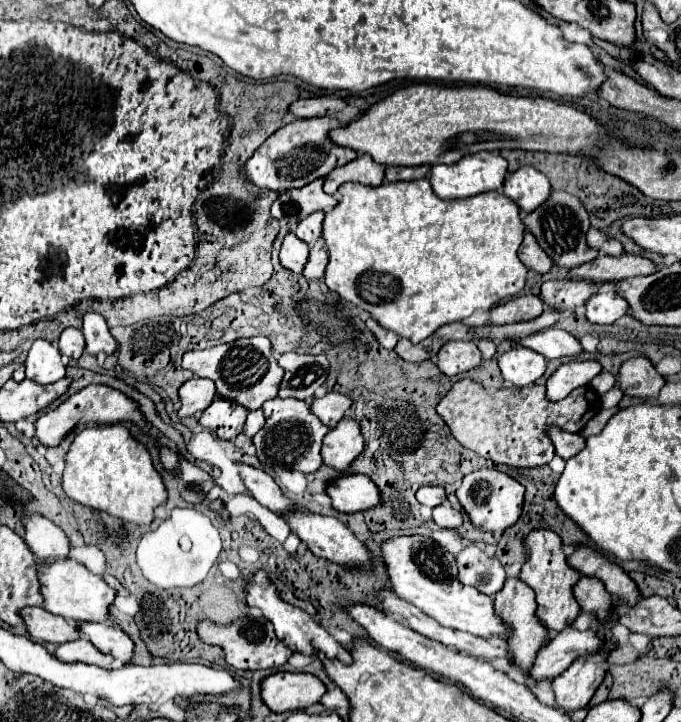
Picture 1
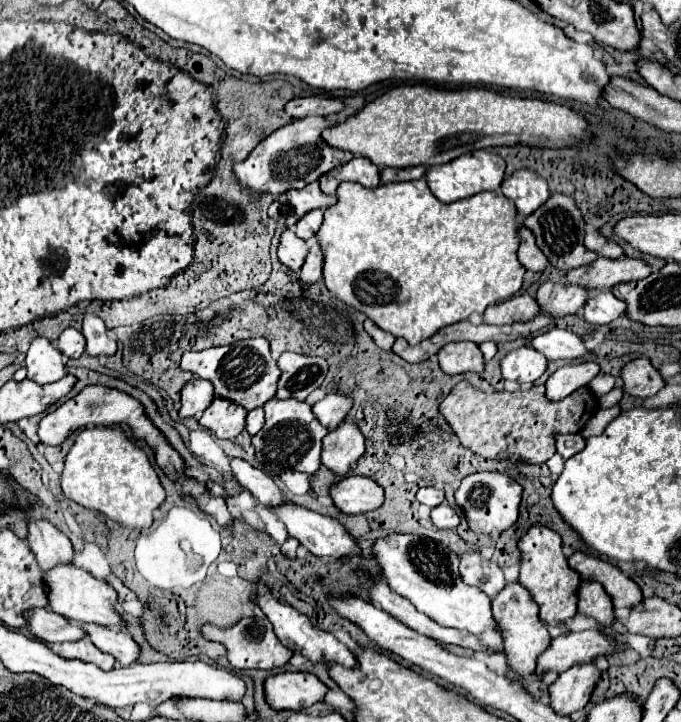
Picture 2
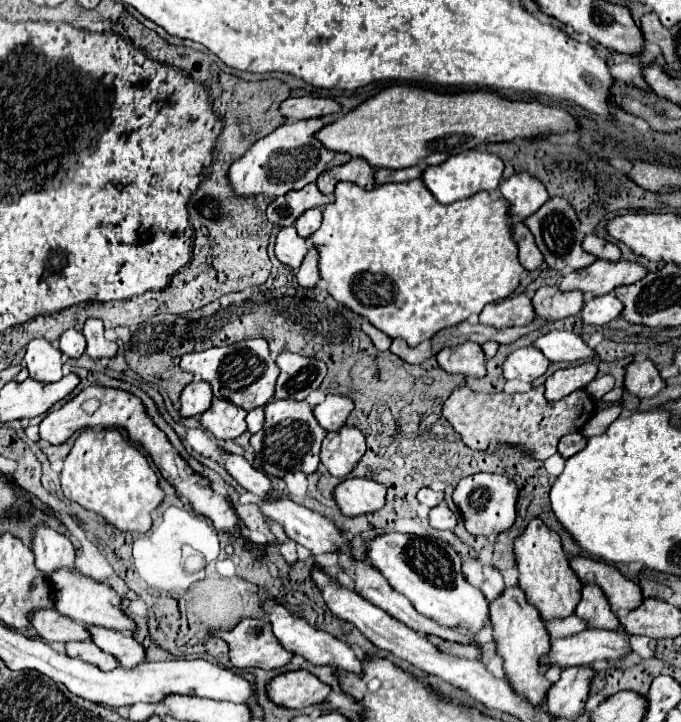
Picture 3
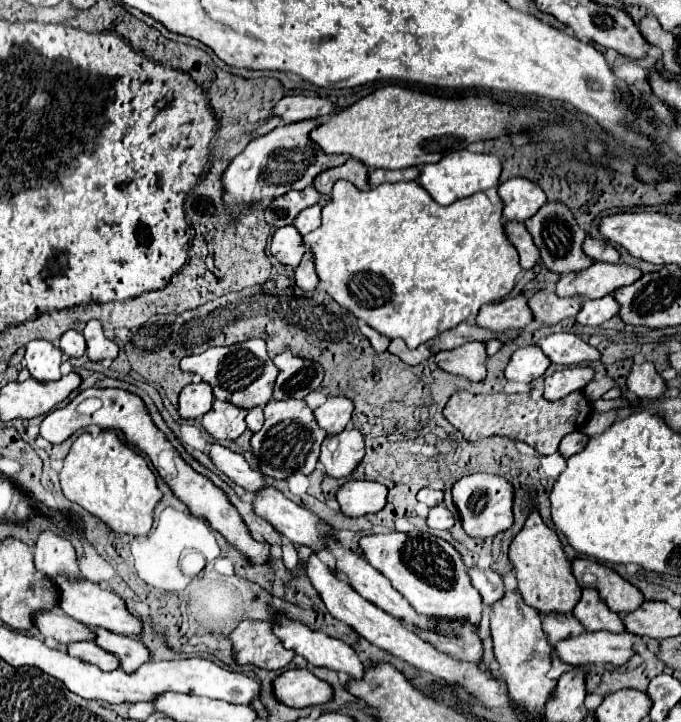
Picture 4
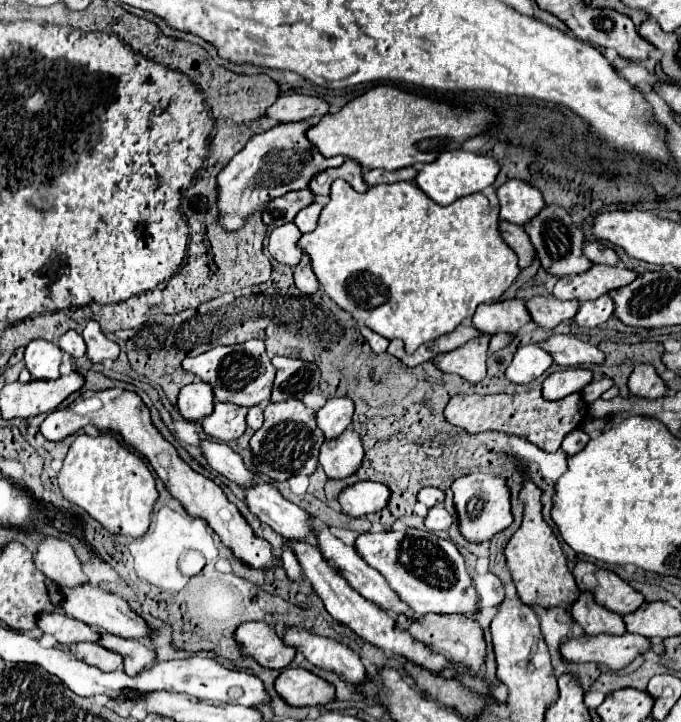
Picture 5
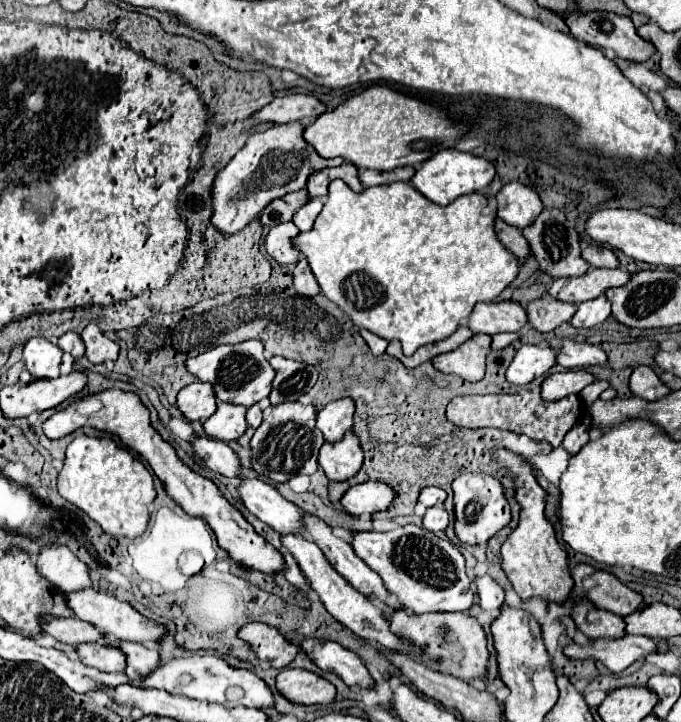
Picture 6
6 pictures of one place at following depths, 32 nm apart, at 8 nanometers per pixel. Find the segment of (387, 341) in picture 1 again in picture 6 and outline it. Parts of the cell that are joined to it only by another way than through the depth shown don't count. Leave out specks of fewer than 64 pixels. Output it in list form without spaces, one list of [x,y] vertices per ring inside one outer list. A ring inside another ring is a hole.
[[[360,330],[360,334],[362,334],[362,338],[366,340],[366,344],[370,346],[370,350],[372,350],[372,354],[374,356],[380,356],[380,354],[384,354],[386,352],[386,346],[388,346],[388,342],[384,340],[384,338],[380,338],[380,336],[376,336],[374,332],[370,332],[370,330]]]

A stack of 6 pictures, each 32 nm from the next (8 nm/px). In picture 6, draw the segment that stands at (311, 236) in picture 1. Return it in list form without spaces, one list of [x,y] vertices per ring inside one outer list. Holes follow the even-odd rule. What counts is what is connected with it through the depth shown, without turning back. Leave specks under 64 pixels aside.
[[[312,198],[308,204],[304,204],[292,218],[292,222],[300,228],[300,232],[306,232],[314,226],[314,220],[316,216],[320,214],[322,210],[322,200],[320,198]]]

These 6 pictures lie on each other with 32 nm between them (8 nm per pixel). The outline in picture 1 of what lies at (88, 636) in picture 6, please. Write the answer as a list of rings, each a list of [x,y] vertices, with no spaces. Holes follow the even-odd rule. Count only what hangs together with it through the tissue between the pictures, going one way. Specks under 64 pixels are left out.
[[[22,608],[20,616],[26,624],[28,634],[38,642],[70,642],[80,638],[80,630],[76,628],[76,622],[68,622],[56,614],[46,612],[44,608]]]

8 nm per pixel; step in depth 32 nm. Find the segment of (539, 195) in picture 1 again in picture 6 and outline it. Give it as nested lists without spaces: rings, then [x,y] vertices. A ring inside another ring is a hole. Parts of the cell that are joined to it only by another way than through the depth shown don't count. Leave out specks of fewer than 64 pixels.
[[[508,182],[496,194],[498,198],[498,218],[516,228],[526,228],[544,210],[542,200],[536,190],[520,184]]]

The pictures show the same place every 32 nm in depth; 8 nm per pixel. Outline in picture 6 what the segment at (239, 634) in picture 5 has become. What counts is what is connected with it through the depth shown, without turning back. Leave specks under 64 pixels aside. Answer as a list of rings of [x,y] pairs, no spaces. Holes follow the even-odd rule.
[[[248,622],[238,630],[238,638],[248,642],[252,652],[260,660],[268,660],[272,668],[284,668],[288,666],[298,648],[288,642],[276,628],[264,624],[264,622]]]

